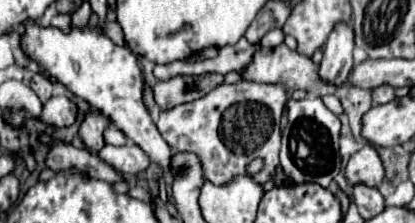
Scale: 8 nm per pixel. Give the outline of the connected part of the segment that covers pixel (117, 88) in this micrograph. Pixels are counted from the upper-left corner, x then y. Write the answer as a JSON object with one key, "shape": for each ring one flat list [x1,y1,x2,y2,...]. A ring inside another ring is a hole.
{"shape":[[25,21,23,27,25,33,21,35,21,49,39,65,43,75,59,81,73,95,85,99,97,113,111,119,117,129,139,145,151,161,169,169,173,151,155,129,155,123,143,105,143,73,129,47,115,45,99,27,91,29,71,25,69,33,63,33,57,27,41,27,33,21]]}

